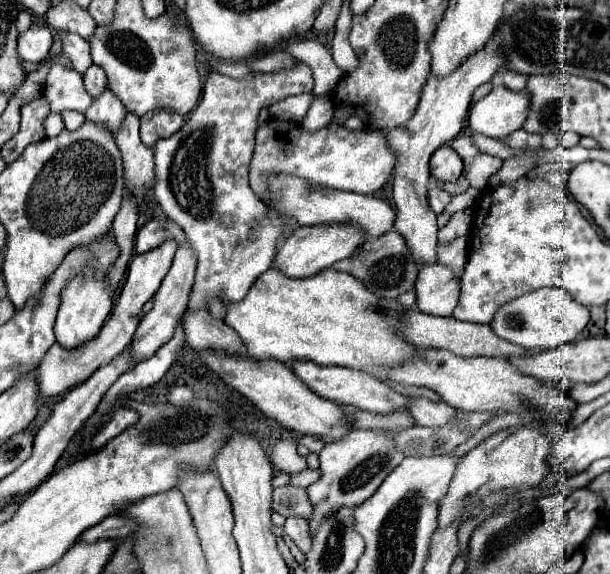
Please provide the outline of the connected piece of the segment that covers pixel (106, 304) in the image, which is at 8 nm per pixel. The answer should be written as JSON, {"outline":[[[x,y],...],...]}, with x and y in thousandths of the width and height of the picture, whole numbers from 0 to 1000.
{"outline":[[[139,470],[139,477],[130,477],[126,484],[120,484],[100,512],[100,533],[97,533],[93,557],[90,557],[90,589],[93,589],[93,596],[103,606],[120,610],[120,606],[130,606],[139,596],[152,592],[162,582],[169,561],[179,551],[182,530],[185,530],[182,526],[182,509],[175,505],[172,488],[156,488],[149,470]]]}

